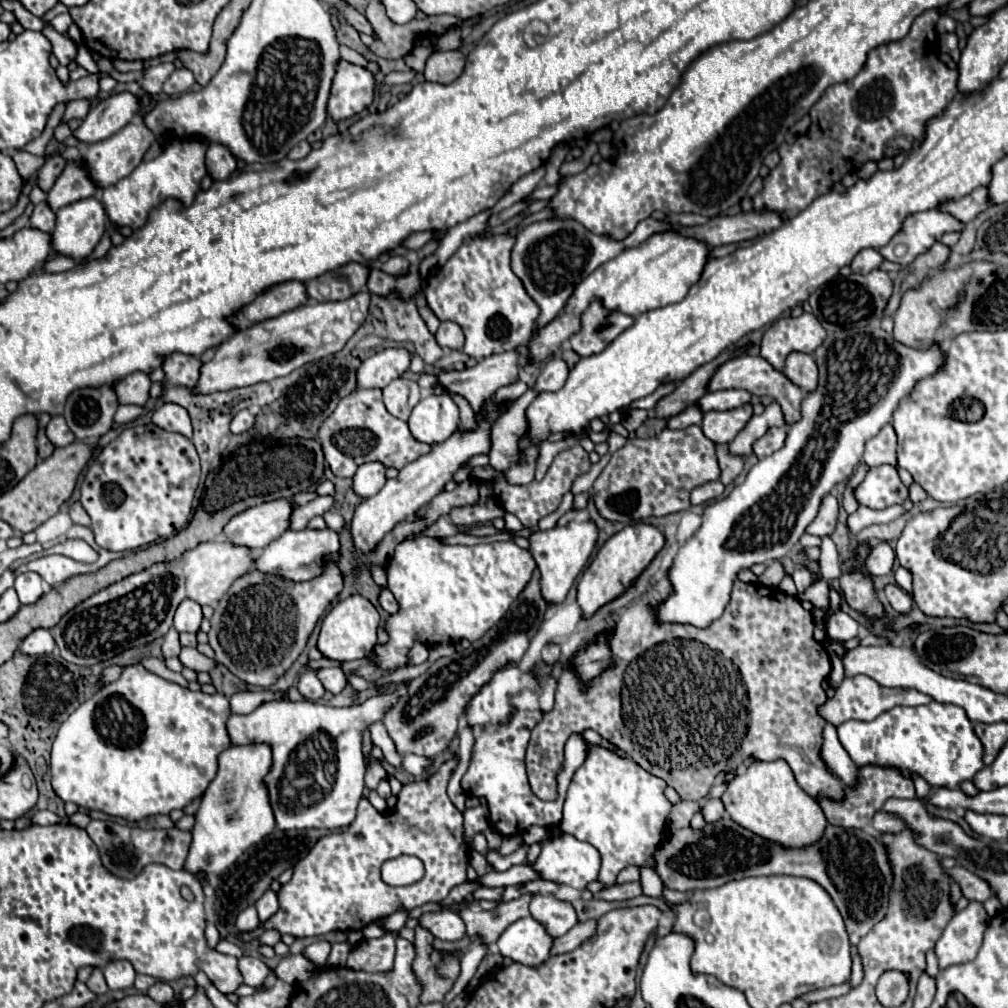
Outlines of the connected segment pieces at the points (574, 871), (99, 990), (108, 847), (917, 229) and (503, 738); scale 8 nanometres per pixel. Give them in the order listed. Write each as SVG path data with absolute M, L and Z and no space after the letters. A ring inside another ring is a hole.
M564 834L562 838L550 840L542 846L534 868L544 880L554 880L558 884L584 890L588 882L598 878L600 860L602 858L598 858L598 850L594 850L594 846Z
M94 968L94 972L92 972L90 980L86 982L86 986L88 986L94 994L104 994L104 992L108 992L108 986L106 986L106 980L104 980L104 974L102 974L100 968Z
M92 820L86 832L98 848L102 866L106 866L106 870L110 870L110 874L118 878L134 878L148 864L164 864L172 870L180 870L184 866L184 858L192 842L190 832L182 832L178 828L142 830L142 828L132 828L132 826L122 826L116 822L102 822L102 820Z
M924 210L918 214L910 214L910 218L902 222L902 230L890 240L890 244L880 248L880 254L890 262L908 266L918 254L924 254L934 242L938 242L942 234L960 228L962 222L940 210ZM898 244L904 244L908 250L904 254L896 254Z
M516 712L512 714L512 720L504 722L502 726L490 726L484 728L484 732L476 738L472 760L468 766L468 772L462 778L462 788L466 794L472 796L484 796L488 800L490 810L490 824L492 828L502 836L516 836L524 834L530 826L544 826L548 830L554 830L562 822L562 802L566 798L566 790L570 786L570 778L574 778L576 766L566 766L560 772L558 778L558 800L544 802L538 800L528 784L526 768L524 768L524 748L530 740L530 730L542 720L544 712Z

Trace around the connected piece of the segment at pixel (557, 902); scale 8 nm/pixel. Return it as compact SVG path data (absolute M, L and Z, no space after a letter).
M534 894L530 902L532 918L546 926L548 934L558 938L564 936L572 926L578 924L576 910L570 902L556 898L554 894Z

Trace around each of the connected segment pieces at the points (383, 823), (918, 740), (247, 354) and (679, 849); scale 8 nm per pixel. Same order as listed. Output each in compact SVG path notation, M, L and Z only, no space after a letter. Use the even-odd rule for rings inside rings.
M458 758L444 762L438 772L426 780L404 784L392 812L378 812L368 798L358 804L356 820L344 834L328 834L320 838L310 854L294 866L294 876L278 890L280 908L264 924L250 932L242 932L240 940L250 944L264 930L278 930L294 938L322 936L332 930L362 930L372 922L380 922L396 910L414 910L428 902L442 902L448 892L466 880L470 848L464 838L464 818L450 802L446 786L452 778ZM400 854L412 854L424 862L424 878L410 886L388 886L380 878L380 866Z
M930 702L926 706L894 706L872 722L850 720L838 726L838 738L856 766L880 764L910 770L930 786L956 788L982 770L982 744L966 712L954 704Z
M360 290L358 294L354 294L354 298L346 298L342 302L310 302L306 306L298 306L298 310L280 314L278 318L252 324L250 328L236 332L230 340L222 342L214 350L212 358L204 362L200 380L194 390L208 394L216 390L230 390L264 380L274 380L312 360L334 354L344 348L348 338L366 320L368 306L370 292Z
M724 816L718 822L706 824L702 830L694 830L690 826L668 830L668 836L662 840L652 858L654 870L664 886L682 892L716 888L730 880L740 880L746 876L788 874L810 878L832 896L854 946L872 930L874 924L886 918L894 882L886 846L882 846L878 836L868 830L844 830L840 826L828 826L822 840L818 840L814 846L808 846L804 850L786 850Z

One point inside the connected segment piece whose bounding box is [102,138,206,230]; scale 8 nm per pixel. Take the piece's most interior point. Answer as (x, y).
(177, 172)

